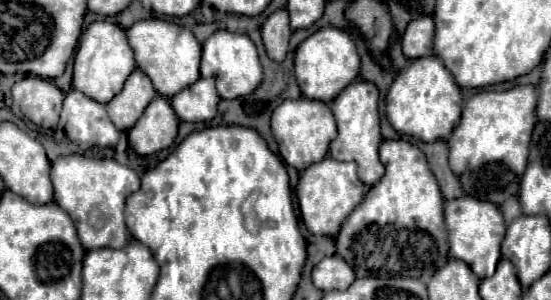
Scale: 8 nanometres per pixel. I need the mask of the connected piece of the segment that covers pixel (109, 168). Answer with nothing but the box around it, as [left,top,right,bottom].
[51,154,139,250]

